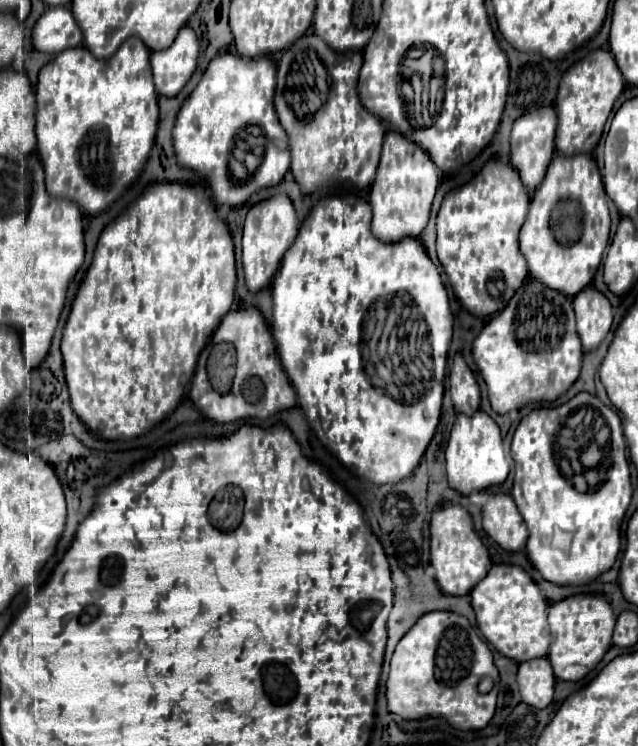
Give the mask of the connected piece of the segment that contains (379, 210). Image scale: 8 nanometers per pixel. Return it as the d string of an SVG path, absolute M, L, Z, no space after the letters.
M389 131L385 135L381 161L369 193L369 203L373 207L373 235L387 243L399 241L405 235L419 237L429 221L429 211L437 185L439 173L431 157L419 145L405 139L403 133Z

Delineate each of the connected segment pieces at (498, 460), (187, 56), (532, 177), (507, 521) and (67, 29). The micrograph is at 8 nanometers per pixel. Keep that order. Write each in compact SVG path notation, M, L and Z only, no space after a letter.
M481 409L475 411L471 417L465 413L457 413L445 457L447 457L449 485L453 489L461 491L463 495L469 495L471 491L489 489L491 485L499 485L509 475L509 463L503 453L499 425Z
M181 27L173 45L151 53L153 81L159 95L175 97L197 67L199 41L191 27Z
M551 105L539 107L533 113L521 115L513 123L513 131L511 131L511 165L515 169L519 169L521 181L525 183L529 193L533 193L539 187L539 183L543 181L547 165L549 165L549 161L555 153L555 129L557 129L557 113Z
M489 493L483 507L483 529L507 551L525 547L527 527L513 497L507 493Z
M49 7L33 25L31 39L35 49L53 55L83 43L81 29L67 7Z

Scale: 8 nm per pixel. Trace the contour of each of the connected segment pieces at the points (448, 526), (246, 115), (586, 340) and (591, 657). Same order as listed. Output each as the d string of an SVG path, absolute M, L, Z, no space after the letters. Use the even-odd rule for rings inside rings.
M443 503L431 513L429 533L431 565L435 567L435 579L441 591L451 595L467 595L487 575L487 569L491 567L489 553L473 529L469 511L463 509L459 503Z
M221 53L211 59L209 69L205 69L199 85L179 109L177 123L173 129L177 161L179 165L189 167L193 171L201 171L205 175L205 181L211 187L211 195L217 205L241 205L257 189L279 183L289 169L289 137L279 123L279 117L273 107L275 73L275 63L265 55L249 59L233 53ZM247 123L257 123L263 127L267 151L263 155L263 163L247 181L233 183L229 173L229 155L237 131Z
M587 285L573 297L573 309L583 351L599 347L613 323L613 307L609 299L593 285Z
M571 595L549 607L551 647L547 659L555 669L555 677L563 681L579 681L597 667L607 649L611 647L611 633L615 627L615 615L609 601L603 595Z

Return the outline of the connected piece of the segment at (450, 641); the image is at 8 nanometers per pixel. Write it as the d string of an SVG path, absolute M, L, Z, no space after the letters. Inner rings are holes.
M429 611L401 637L391 657L391 671L387 679L389 711L405 719L425 715L445 717L459 729L483 729L493 713L499 689L499 671L493 655L479 639L467 617L455 611ZM483 677L493 679L495 687L489 693L479 693L477 685Z

